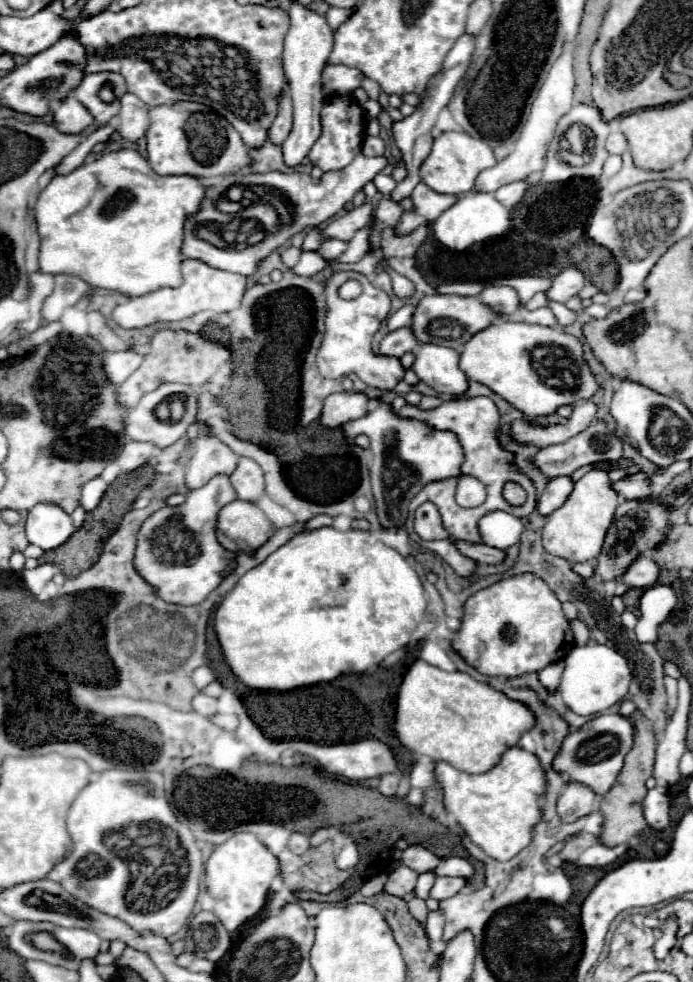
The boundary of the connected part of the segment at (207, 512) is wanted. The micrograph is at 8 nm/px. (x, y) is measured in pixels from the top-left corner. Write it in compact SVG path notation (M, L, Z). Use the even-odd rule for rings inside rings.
M214 476L202 488L190 490L186 500L184 500L184 504L180 504L180 506L164 506L160 510L156 510L148 520L142 522L142 526L138 530L138 542L136 542L136 554L134 554L134 570L142 576L142 580L146 580L146 584L150 584L154 588L158 598L162 598L164 602L170 602L170 604L180 604L180 606L200 604L200 602L204 602L208 598L208 594L212 590L216 590L220 586L220 582L230 572L236 570L236 556L234 556L234 552L226 550L218 542L218 536L216 536L218 512L220 512L222 506L226 506L228 502L234 502L234 500L236 500L236 492L234 492L228 476ZM186 532L194 534L194 540L198 542L198 548L200 548L200 554L194 556L194 558L188 558L188 548L186 548L186 542L182 540L186 536Z

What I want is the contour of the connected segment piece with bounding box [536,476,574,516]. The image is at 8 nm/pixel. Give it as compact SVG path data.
M560 476L560 478L550 480L550 482L546 484L546 488L544 488L542 498L540 498L538 504L536 504L536 510L538 510L542 516L552 514L556 508L560 508L560 506L566 502L566 498L570 496L572 488L574 488L574 484L572 484L572 480L570 480L568 476Z

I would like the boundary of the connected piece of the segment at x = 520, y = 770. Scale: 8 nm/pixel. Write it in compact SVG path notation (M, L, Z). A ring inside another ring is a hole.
M518 746L508 748L502 760L484 774L460 772L446 762L434 766L436 782L444 790L444 808L456 818L464 834L496 860L510 860L530 844L532 828L540 820L538 798L544 794L546 778L538 758Z

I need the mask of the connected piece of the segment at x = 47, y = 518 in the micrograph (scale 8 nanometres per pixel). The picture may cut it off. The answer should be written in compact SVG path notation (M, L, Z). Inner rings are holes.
M36 504L26 516L26 536L30 544L52 550L64 544L70 534L72 518L56 504Z

